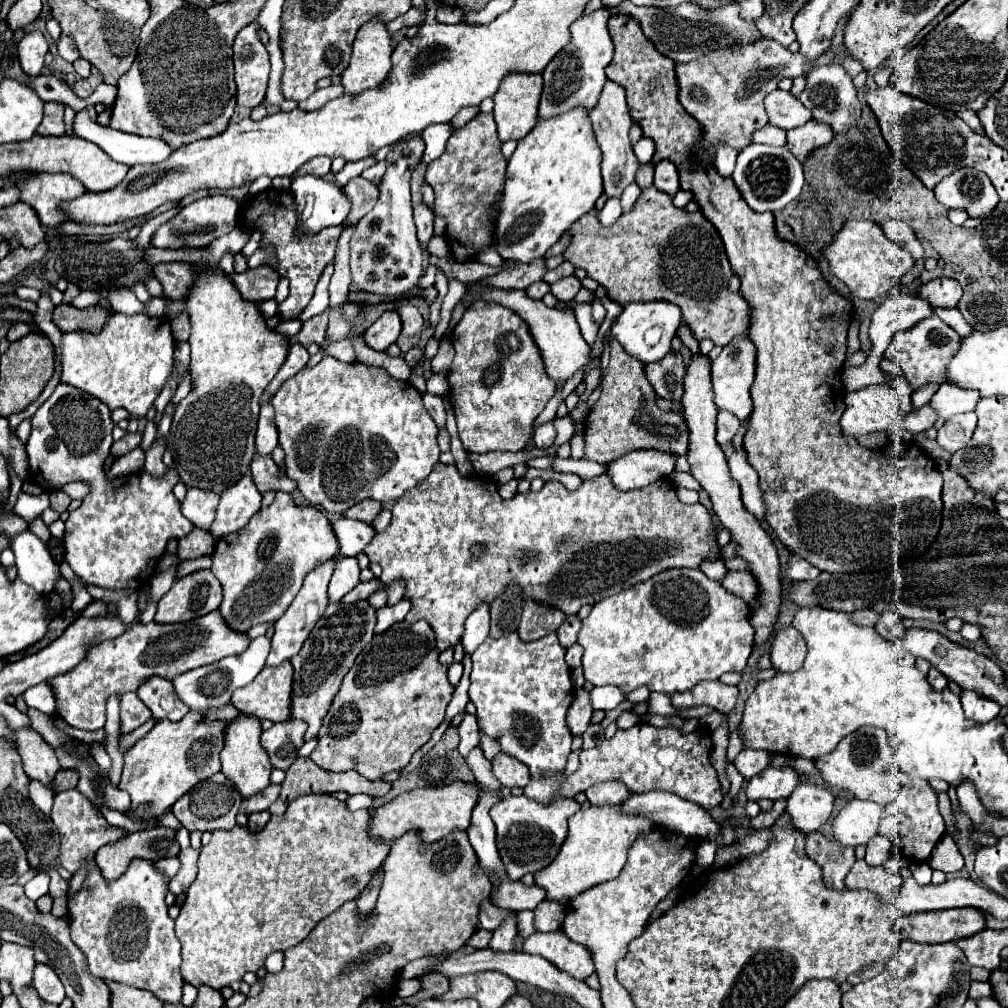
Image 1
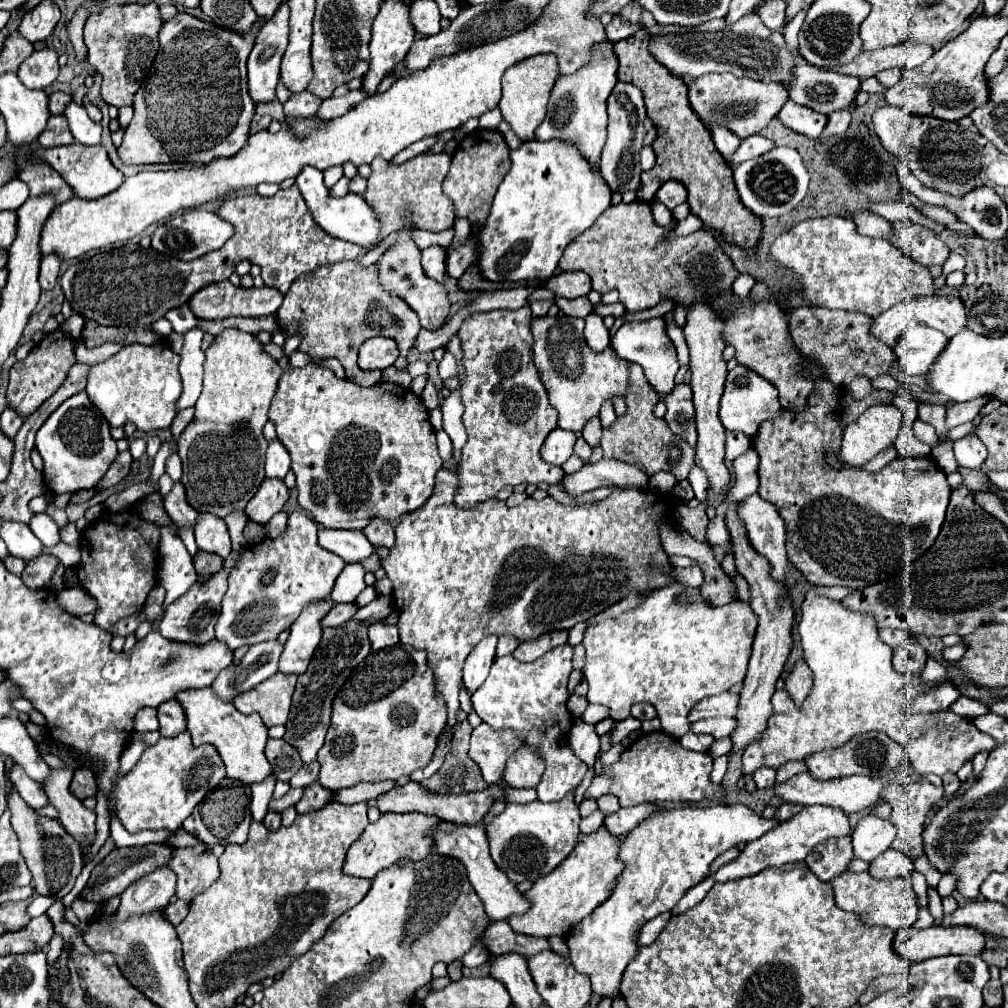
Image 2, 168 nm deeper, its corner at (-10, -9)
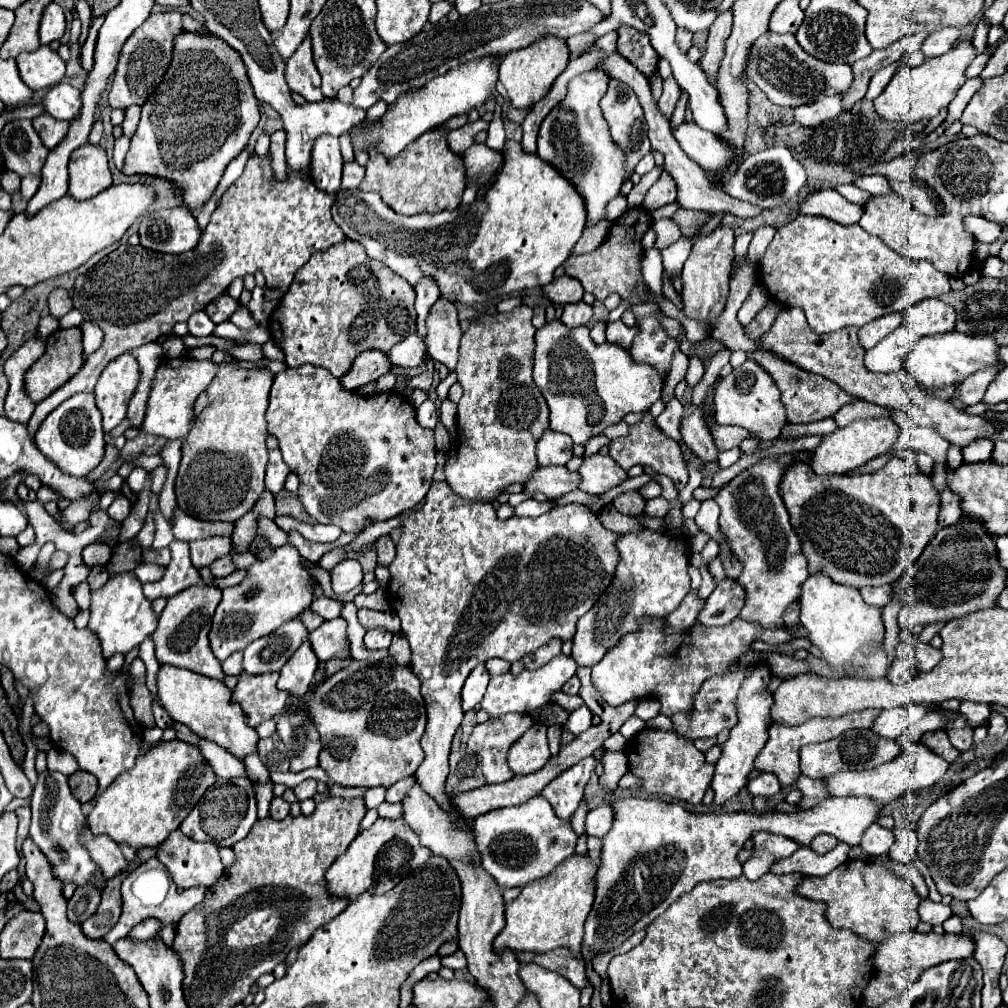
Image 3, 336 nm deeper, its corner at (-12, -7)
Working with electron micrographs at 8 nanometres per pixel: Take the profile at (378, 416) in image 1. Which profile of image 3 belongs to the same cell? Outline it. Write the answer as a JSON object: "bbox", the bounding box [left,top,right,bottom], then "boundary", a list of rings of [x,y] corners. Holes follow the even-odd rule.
{"bbox":[266,364,436,532],"boundary":[[[304,364],[300,368],[286,368],[274,376],[266,418],[268,432],[278,438],[284,462],[300,478],[298,496],[306,512],[320,524],[334,524],[344,532],[354,532],[364,526],[366,518],[380,522],[400,516],[420,504],[432,484],[436,470],[434,432],[422,428],[416,422],[412,404],[394,392],[360,396],[344,390],[328,370]]]}

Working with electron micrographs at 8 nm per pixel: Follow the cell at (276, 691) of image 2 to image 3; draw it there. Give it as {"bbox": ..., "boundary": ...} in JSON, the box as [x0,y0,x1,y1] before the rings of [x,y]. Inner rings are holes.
{"bbox":[230,672,290,726],"boundary":[[[246,672],[240,674],[230,700],[240,704],[250,726],[256,726],[272,716],[278,716],[284,710],[284,704],[288,702],[290,694],[278,690],[276,680],[278,672],[260,676],[248,676]]]}

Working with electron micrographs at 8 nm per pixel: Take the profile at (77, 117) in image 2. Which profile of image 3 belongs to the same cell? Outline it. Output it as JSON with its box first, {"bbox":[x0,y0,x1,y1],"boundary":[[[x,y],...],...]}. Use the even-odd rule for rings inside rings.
{"bbox":[42,84,80,120],"boundary":[[[56,84],[52,86],[46,96],[42,98],[44,112],[58,118],[58,120],[72,120],[80,112],[80,90],[70,84]]]}

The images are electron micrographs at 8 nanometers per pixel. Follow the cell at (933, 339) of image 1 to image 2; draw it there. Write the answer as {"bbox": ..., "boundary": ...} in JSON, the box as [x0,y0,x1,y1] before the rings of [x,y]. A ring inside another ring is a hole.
{"bbox":[894,326,948,376],"boundary":[[[916,326],[900,336],[894,352],[906,374],[922,376],[934,364],[934,358],[942,354],[946,342],[948,338],[942,332],[930,326]]]}

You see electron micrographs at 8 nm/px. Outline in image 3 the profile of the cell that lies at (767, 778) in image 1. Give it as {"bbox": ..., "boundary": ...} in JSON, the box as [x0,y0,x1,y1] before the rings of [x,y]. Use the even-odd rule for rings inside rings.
{"bbox":[826,742,950,804],"boundary":[[[914,742],[906,744],[892,762],[864,772],[838,772],[826,778],[826,786],[830,790],[830,796],[868,796],[880,804],[888,804],[906,790],[922,790],[936,784],[946,774],[948,766],[950,762],[946,762],[934,750],[930,750],[922,742]]]}

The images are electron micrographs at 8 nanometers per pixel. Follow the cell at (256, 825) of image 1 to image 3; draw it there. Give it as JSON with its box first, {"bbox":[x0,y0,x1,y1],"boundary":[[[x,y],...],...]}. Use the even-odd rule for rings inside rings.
{"bbox":[270,798,290,820],"boundary":[[[274,798],[270,804],[270,816],[274,820],[282,820],[290,814],[290,802],[286,802],[284,798]]]}

